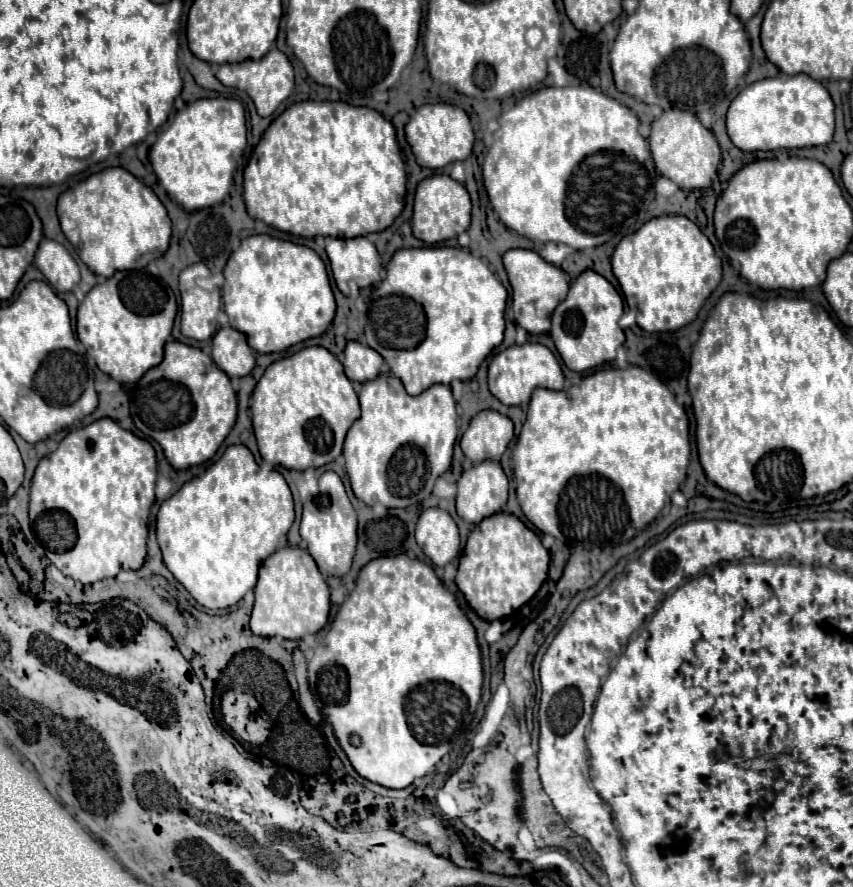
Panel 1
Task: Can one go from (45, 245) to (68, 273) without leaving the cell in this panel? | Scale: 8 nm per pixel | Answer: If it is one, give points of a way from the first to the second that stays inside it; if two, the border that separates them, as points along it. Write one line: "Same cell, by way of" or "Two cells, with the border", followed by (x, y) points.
Same cell, by way of (60, 256), (69, 266)

